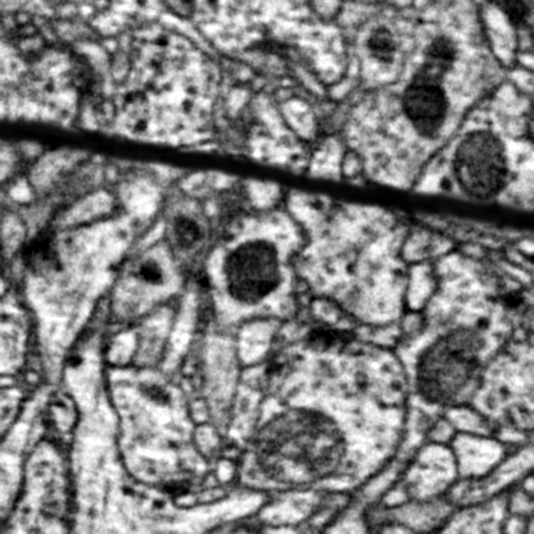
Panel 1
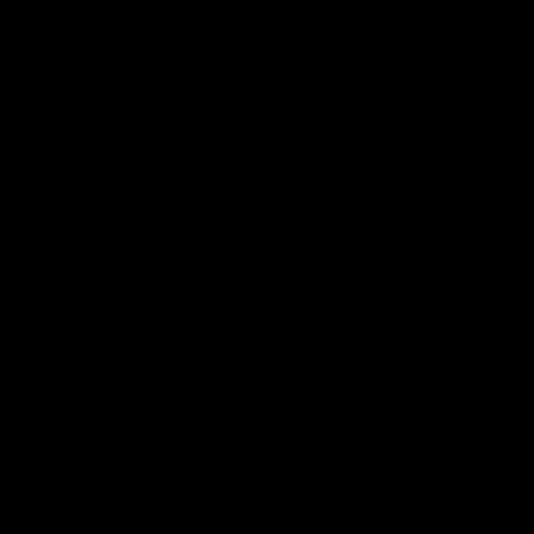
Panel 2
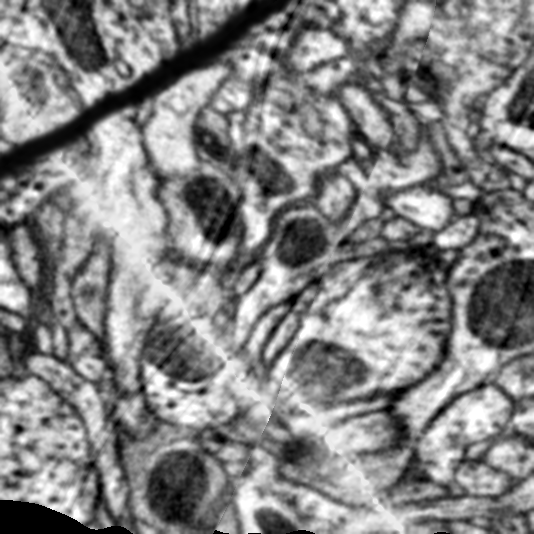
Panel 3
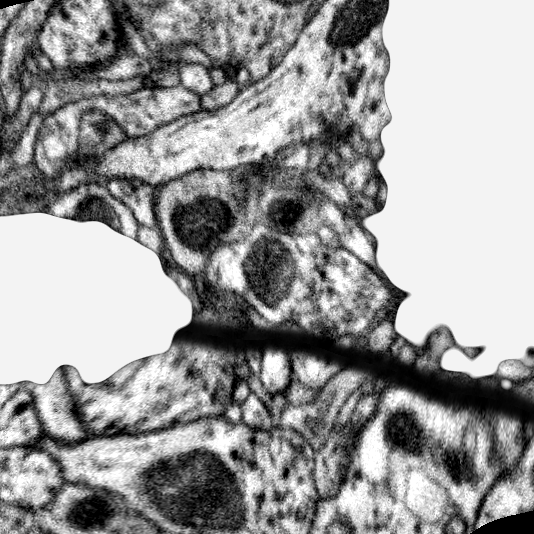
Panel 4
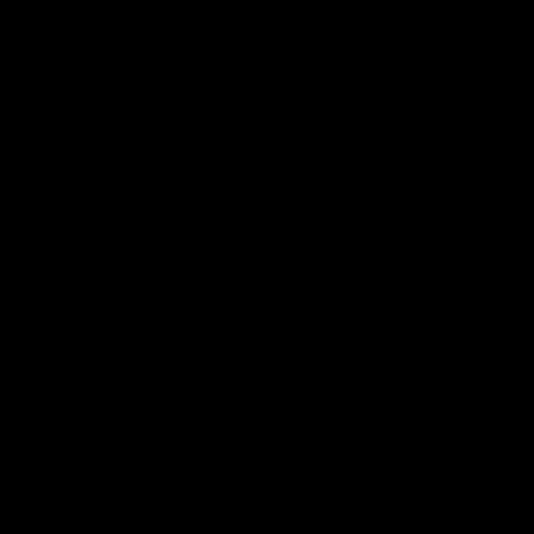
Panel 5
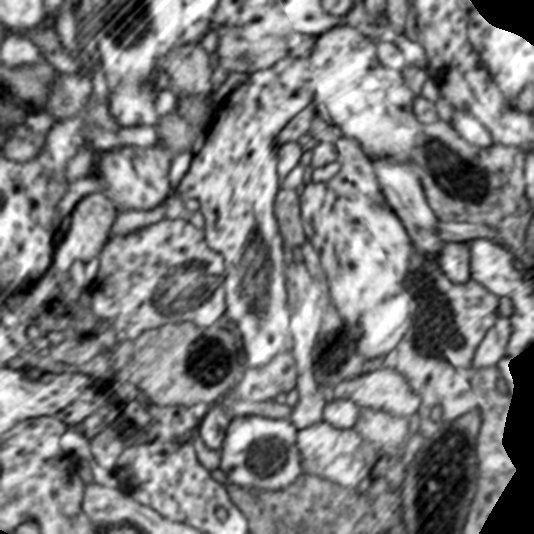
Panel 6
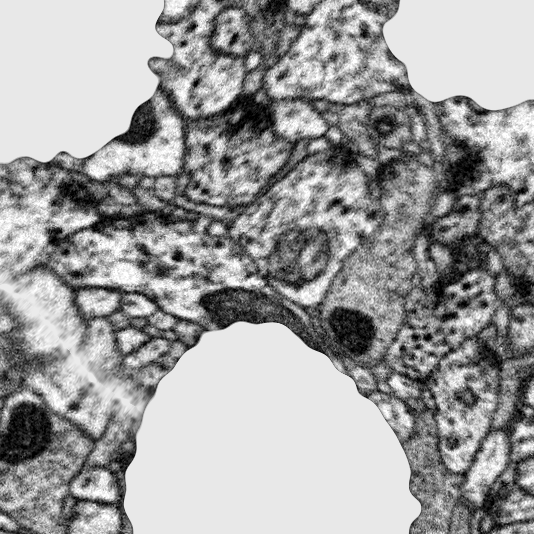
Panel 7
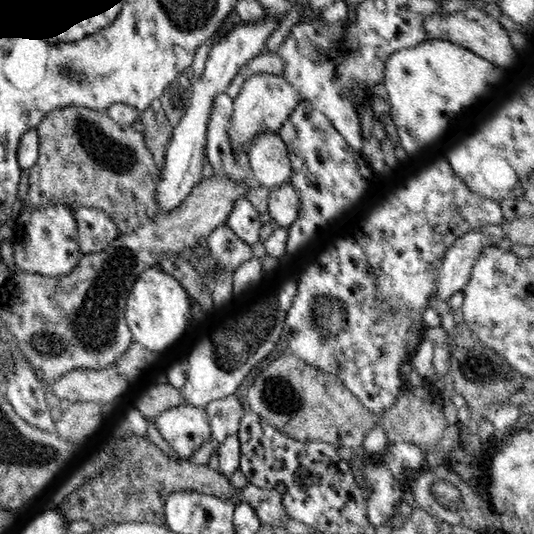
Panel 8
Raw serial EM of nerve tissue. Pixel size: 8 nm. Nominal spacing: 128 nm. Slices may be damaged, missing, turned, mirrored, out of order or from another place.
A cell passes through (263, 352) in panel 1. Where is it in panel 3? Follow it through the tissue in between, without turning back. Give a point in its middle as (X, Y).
(265, 326)

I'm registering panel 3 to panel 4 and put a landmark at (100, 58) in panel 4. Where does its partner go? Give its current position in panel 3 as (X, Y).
(19, 250)

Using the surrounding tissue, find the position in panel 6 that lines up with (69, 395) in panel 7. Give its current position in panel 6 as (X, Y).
(391, 154)

